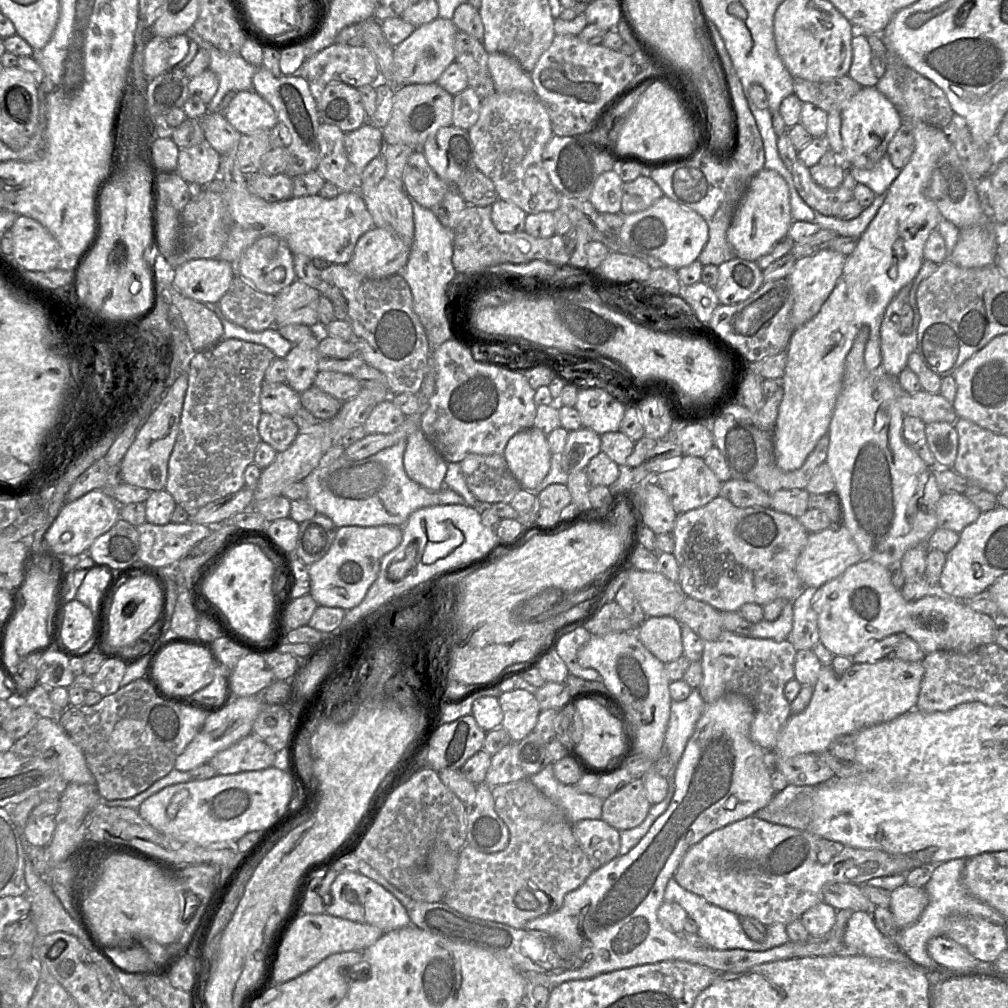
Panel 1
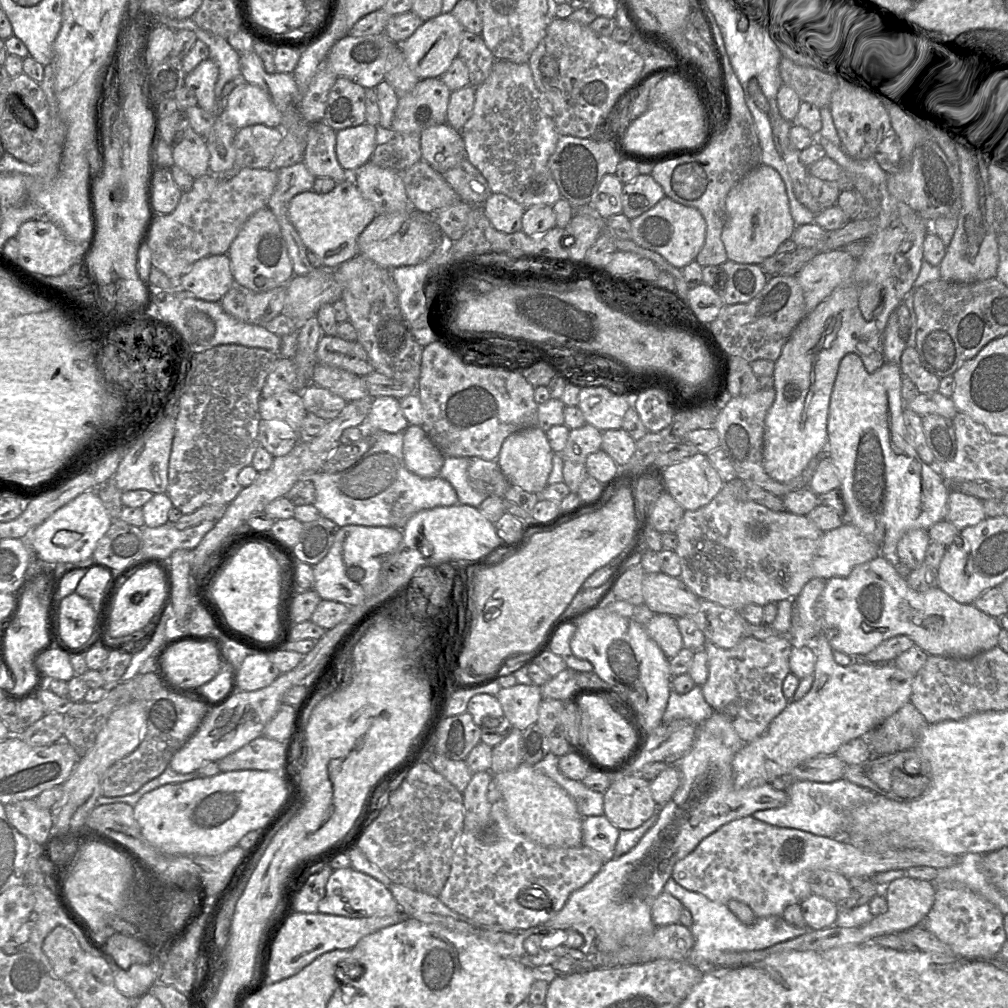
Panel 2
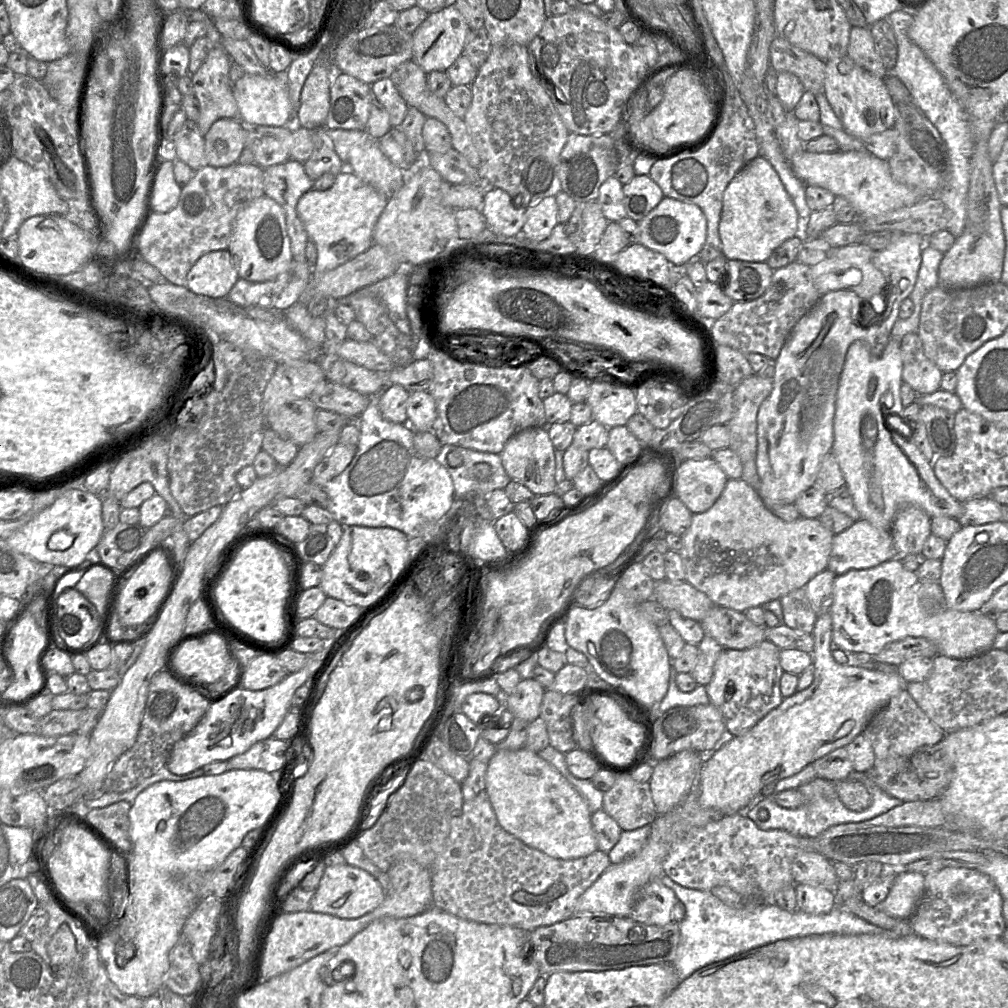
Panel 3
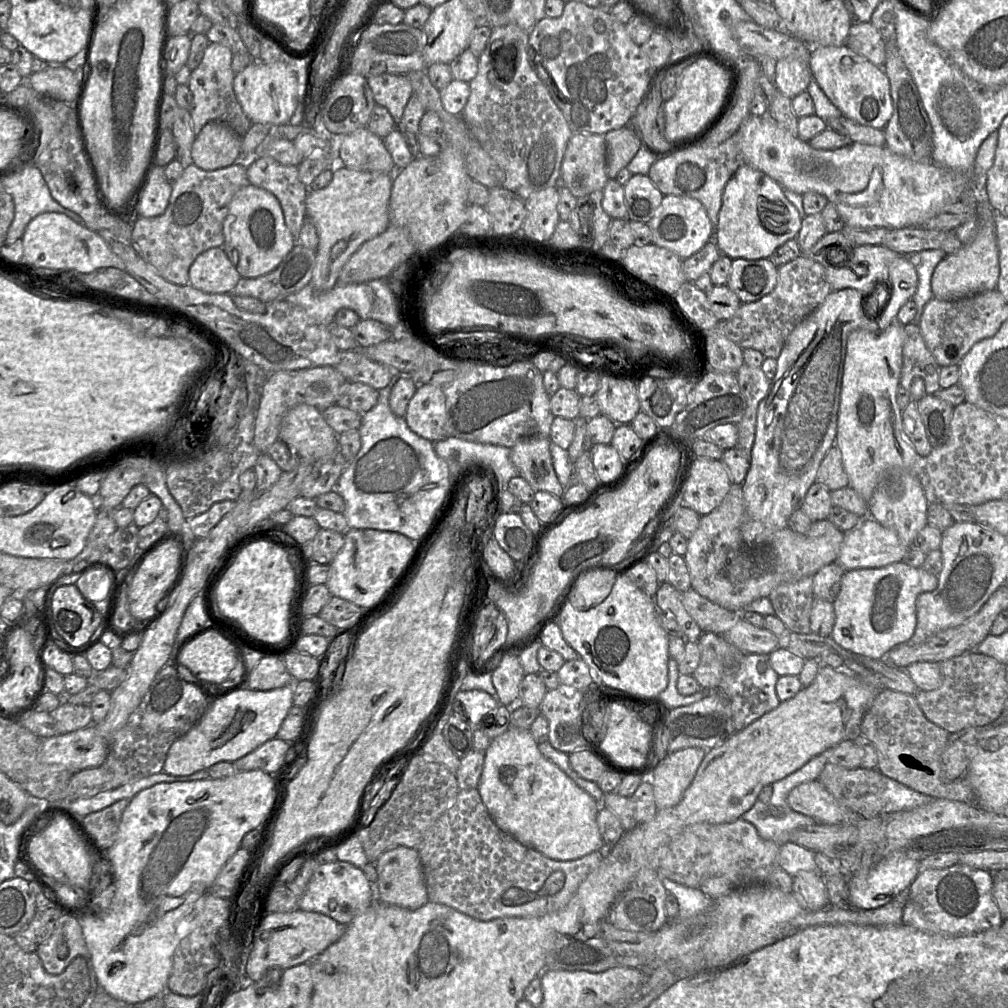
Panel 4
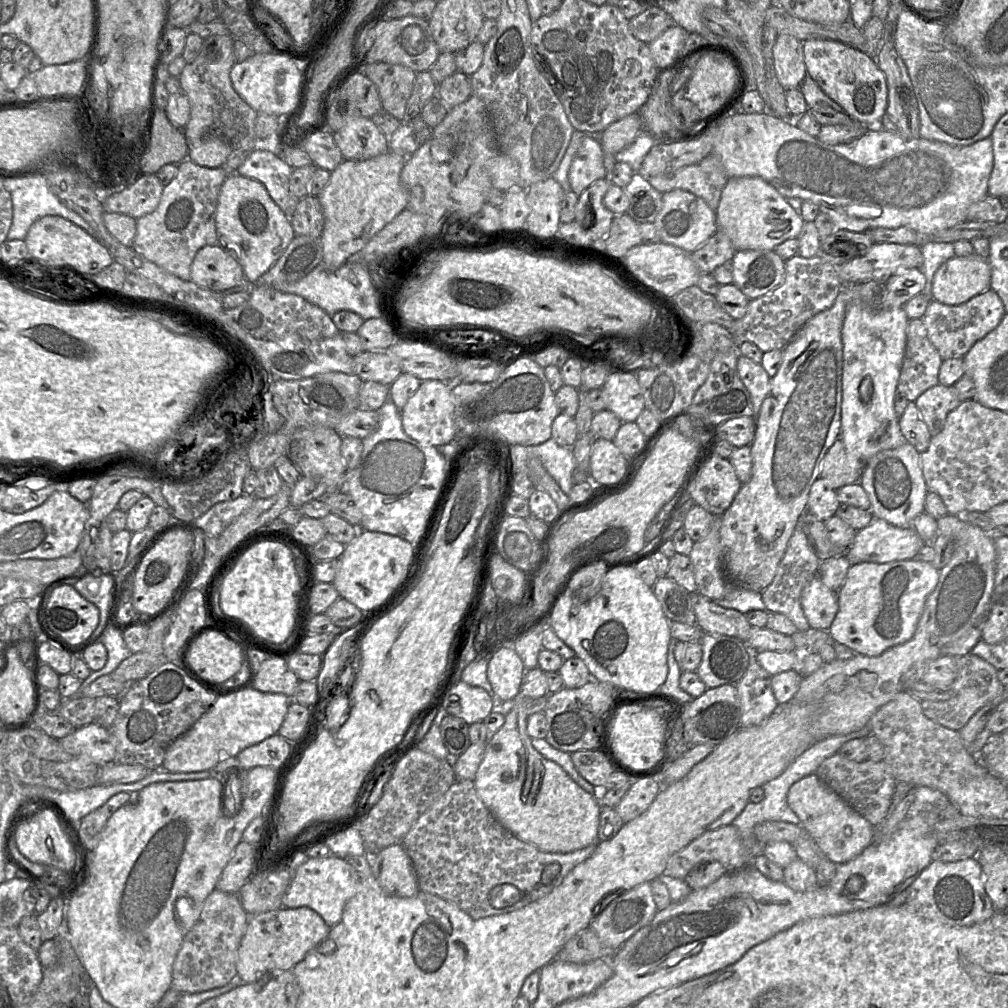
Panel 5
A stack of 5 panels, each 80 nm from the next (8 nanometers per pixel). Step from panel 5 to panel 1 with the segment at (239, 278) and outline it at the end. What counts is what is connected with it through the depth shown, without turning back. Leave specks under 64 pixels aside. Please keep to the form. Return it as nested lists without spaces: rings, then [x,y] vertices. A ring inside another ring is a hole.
[[[220,258],[194,259],[175,269],[174,285],[201,303],[219,303],[235,276],[235,265]]]

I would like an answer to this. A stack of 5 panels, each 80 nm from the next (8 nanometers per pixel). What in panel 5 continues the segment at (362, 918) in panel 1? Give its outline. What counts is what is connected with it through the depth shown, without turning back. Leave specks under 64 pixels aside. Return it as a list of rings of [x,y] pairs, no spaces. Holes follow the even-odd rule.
[[[338,856],[309,858],[296,870],[282,898],[282,905],[286,908],[311,908],[332,928],[340,922],[344,907],[357,893],[358,885],[358,872],[344,858]]]

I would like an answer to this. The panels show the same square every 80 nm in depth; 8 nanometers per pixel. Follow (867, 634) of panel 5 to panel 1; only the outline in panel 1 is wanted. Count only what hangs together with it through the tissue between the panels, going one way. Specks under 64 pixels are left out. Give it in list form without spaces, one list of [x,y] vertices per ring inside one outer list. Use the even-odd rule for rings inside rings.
[[[861,560],[837,578],[817,588],[812,599],[812,608],[817,614],[820,642],[833,656],[849,658],[872,643],[894,634],[906,634],[925,653],[940,650],[970,653],[980,646],[994,643],[999,626],[1004,624],[996,617],[972,610],[956,598],[931,595],[917,601],[906,601],[891,582],[890,568],[872,560]]]

